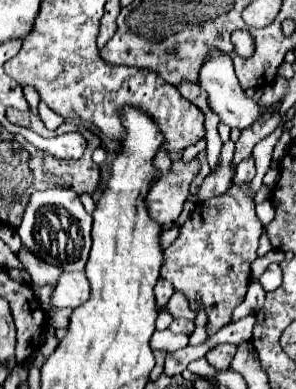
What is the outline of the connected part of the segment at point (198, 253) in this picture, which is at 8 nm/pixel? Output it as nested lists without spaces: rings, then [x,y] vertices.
[[[231,186],[229,192],[215,196],[207,202],[199,202],[191,218],[181,226],[177,240],[163,252],[161,278],[169,280],[177,292],[183,292],[187,296],[189,308],[195,314],[201,308],[205,310],[207,336],[213,336],[223,326],[231,324],[233,310],[245,300],[245,294],[251,282],[251,262],[257,258],[257,246],[259,246],[261,234],[263,234],[263,224],[255,216],[255,202],[249,196],[249,190],[245,186]]]

